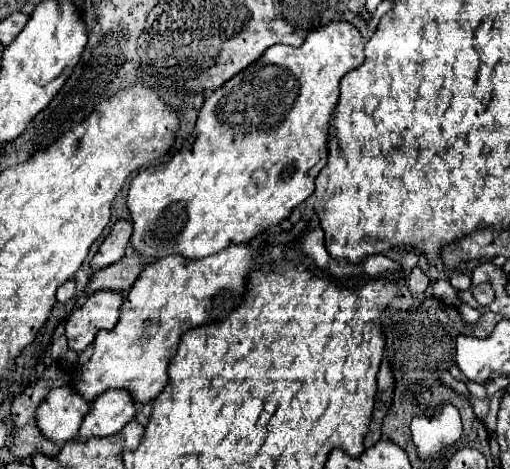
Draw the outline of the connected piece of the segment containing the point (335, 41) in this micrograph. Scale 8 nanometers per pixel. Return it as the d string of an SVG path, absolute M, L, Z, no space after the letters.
M332 21L326 27L320 27L316 31L312 31L302 47L288 47L288 45L274 45L270 47L258 61L254 61L248 69L242 69L238 75L234 75L230 81L226 81L222 87L218 87L216 91L210 93L210 97L206 97L200 113L198 113L198 121L196 127L192 131L192 135L184 141L182 149L178 153L172 155L172 159L168 159L166 163L148 167L144 171L140 171L132 183L130 183L130 191L128 191L128 211L130 211L130 219L134 225L134 233L130 237L130 245L132 249L144 259L144 265L154 263L162 257L168 255L182 255L186 259L202 259L208 255L214 255L230 245L240 245L240 243L250 243L252 239L256 239L258 235L262 235L268 227L272 225L280 225L294 207L298 207L300 203L304 203L312 193L314 193L314 181L320 173L320 169L326 165L328 159L328 121L332 119L334 107L338 103L338 85L340 79L362 65L364 61L364 45L366 39L358 33L358 29L352 23L346 21Z

